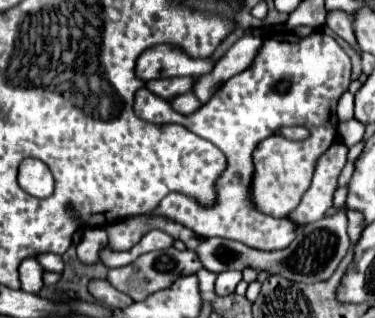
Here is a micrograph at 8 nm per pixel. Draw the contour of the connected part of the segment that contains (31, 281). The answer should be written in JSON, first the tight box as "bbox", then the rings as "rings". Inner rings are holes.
{"bbox":[20,258,42,292],"rings":[[[26,258],[20,262],[20,282],[22,290],[38,292],[42,288],[42,266],[34,258]]]}

